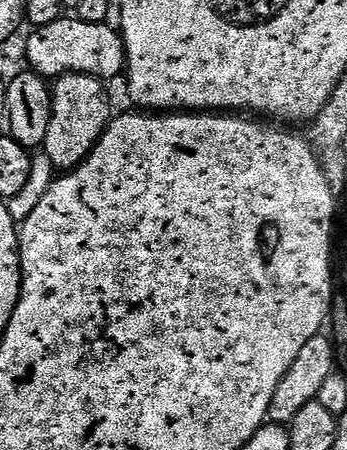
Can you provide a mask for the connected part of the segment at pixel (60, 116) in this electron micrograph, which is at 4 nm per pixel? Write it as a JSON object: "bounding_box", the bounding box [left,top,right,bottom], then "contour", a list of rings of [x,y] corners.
{"bounding_box":[41,72,113,170],"contour":[[[71,72],[54,81],[49,134],[45,134],[41,150],[56,170],[76,168],[92,152],[97,141],[103,136],[103,131],[113,119],[107,88],[108,85],[99,77],[86,76],[80,72]]]}

